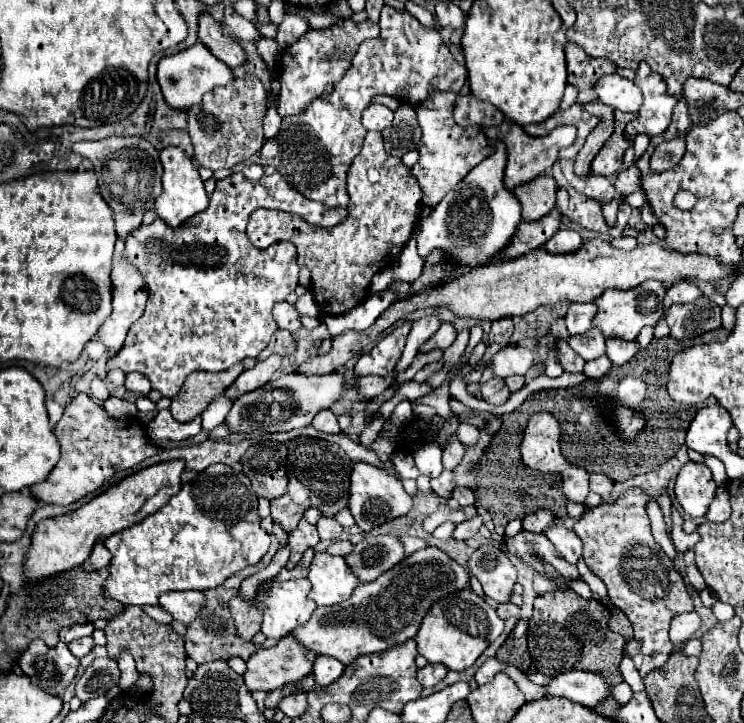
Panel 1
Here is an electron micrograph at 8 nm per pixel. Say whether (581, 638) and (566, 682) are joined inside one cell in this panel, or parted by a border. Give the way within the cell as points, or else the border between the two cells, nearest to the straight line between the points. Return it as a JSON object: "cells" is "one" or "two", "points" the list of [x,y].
{"cells":"two","points":[[552,678],[567,671],[581,670],[600,673],[607,680],[607,683],[611,685],[618,685],[623,681]]}

